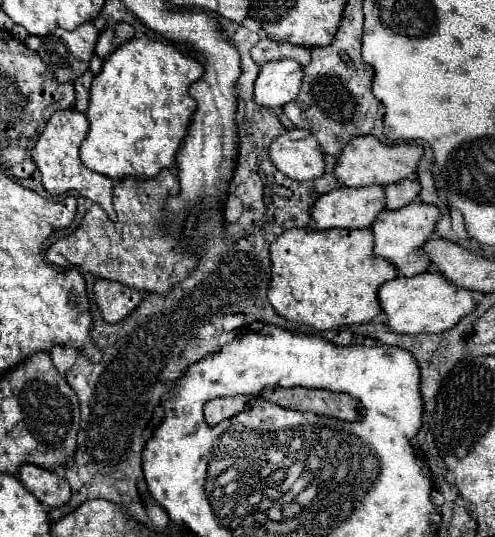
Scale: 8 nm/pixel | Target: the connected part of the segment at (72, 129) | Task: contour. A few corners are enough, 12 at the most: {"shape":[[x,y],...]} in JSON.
{"shape":[[55,111],[31,157],[51,195],[75,189],[109,219],[113,181],[79,159],[89,121]]}

